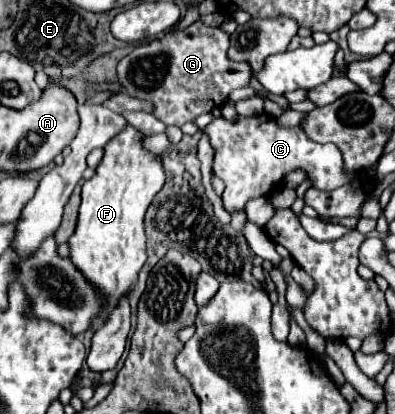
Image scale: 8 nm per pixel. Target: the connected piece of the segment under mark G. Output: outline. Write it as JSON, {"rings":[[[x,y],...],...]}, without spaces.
{"rings":[[[194,21],[190,27],[178,33],[166,33],[162,39],[154,39],[150,43],[136,45],[134,51],[118,63],[118,81],[132,97],[152,101],[156,107],[154,115],[162,123],[180,127],[192,121],[194,117],[208,113],[212,107],[220,105],[222,101],[226,101],[232,89],[246,87],[250,77],[254,77],[248,63],[236,63],[226,57],[228,47],[230,47],[230,35],[226,31],[222,31],[220,27],[208,27],[202,21]]]}

